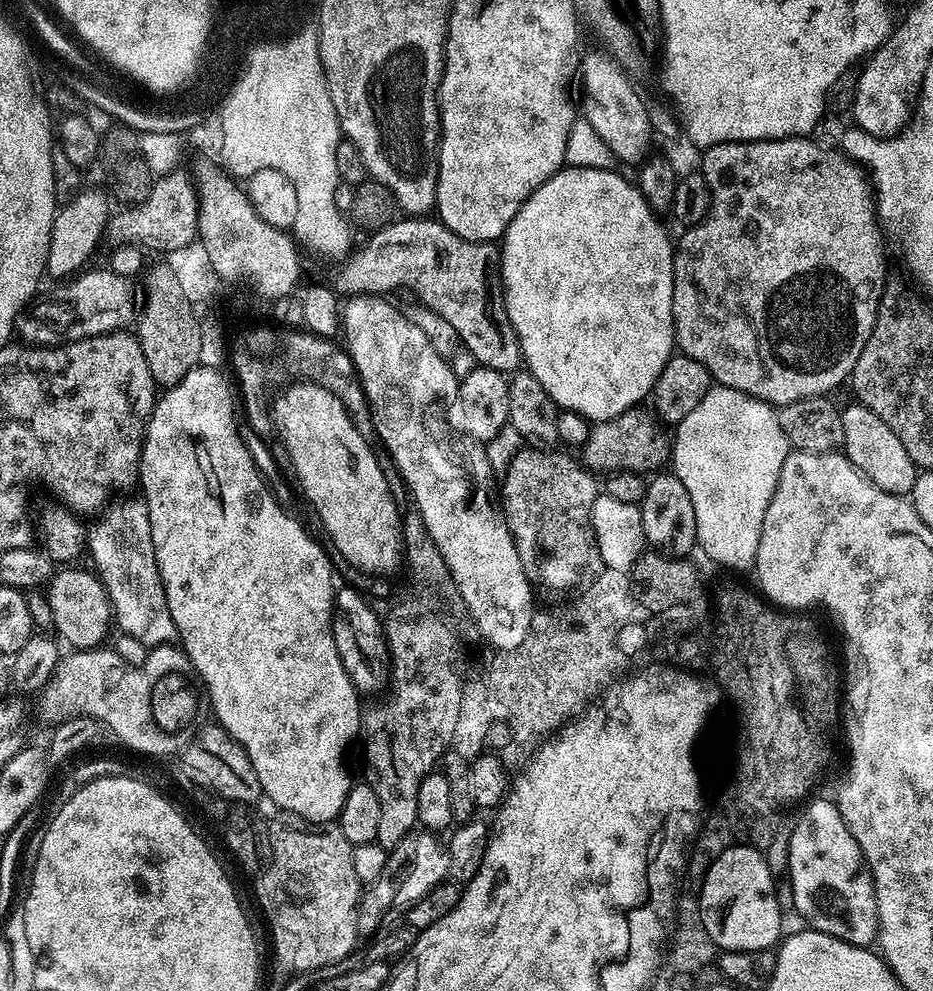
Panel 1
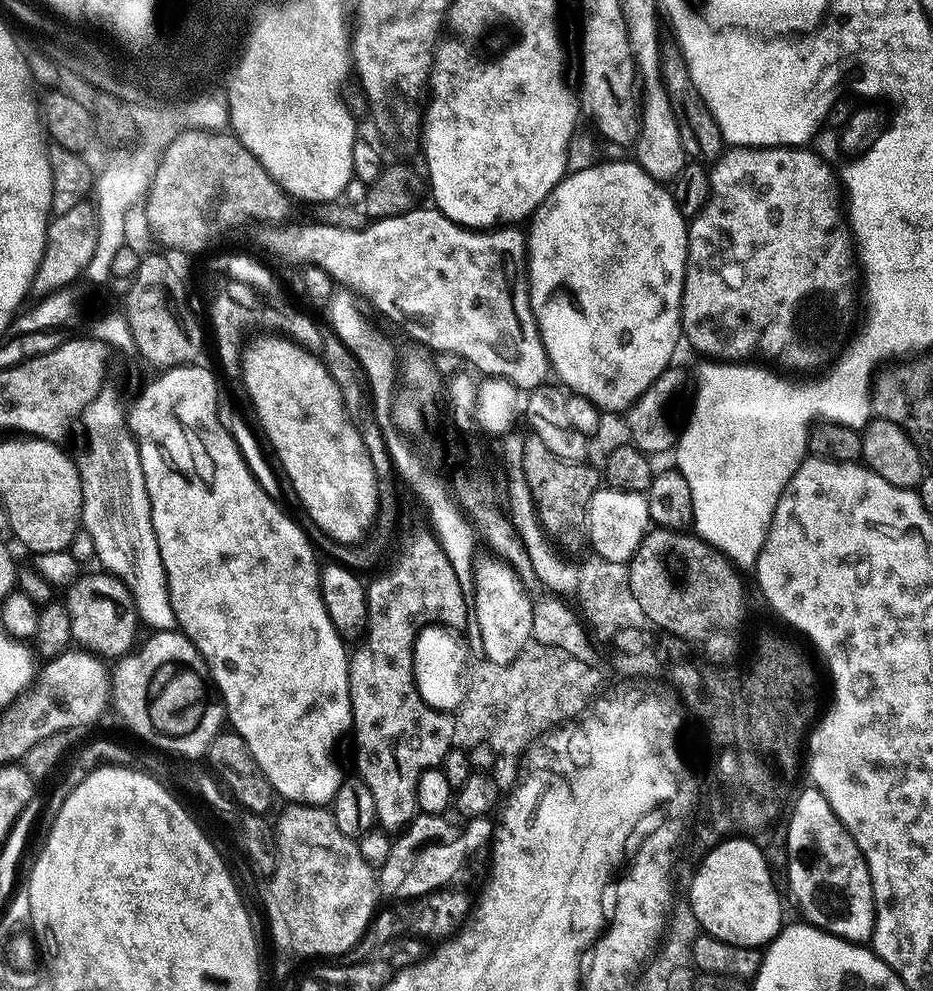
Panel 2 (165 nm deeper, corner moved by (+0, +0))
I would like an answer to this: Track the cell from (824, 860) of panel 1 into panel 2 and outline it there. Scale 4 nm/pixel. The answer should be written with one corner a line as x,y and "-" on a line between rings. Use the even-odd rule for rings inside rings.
811,786
801,787
796,797
794,814
787,822
788,837
788,886
805,921
813,928
829,932
831,936
841,936
843,940
868,942
872,938
872,927
876,921
876,903
872,893
872,879
862,850
846,830
846,826
834,814
830,802
819,790

